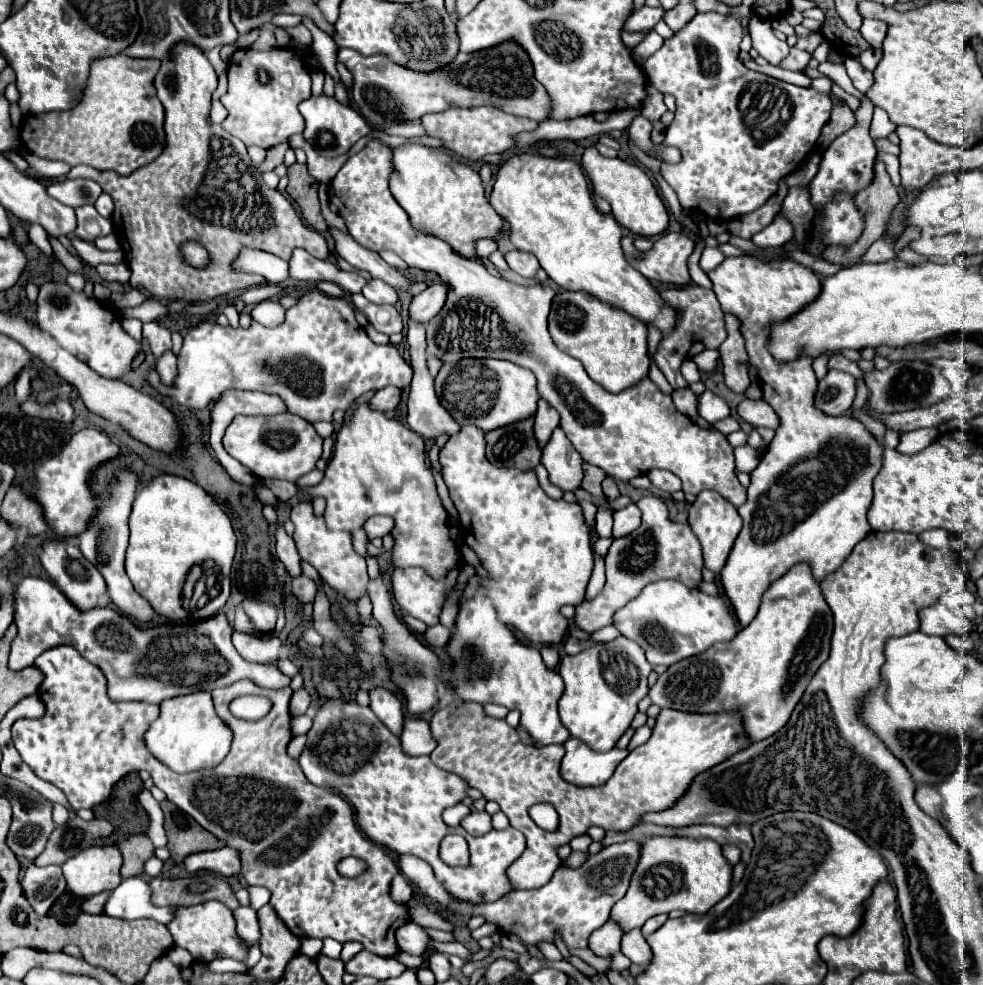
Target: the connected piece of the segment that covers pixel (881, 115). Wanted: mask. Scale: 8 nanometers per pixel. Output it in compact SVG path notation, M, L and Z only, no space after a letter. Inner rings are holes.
M874 107L874 117L870 125L870 136L873 140L887 138L896 129L896 125L890 121L888 114L880 107Z

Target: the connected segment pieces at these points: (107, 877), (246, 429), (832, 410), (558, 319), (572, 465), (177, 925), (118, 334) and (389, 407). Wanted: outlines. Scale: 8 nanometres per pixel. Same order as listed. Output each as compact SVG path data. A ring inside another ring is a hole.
M116 845L88 847L62 865L68 891L80 899L112 891L120 885L122 857Z
M280 413L272 417L238 415L228 425L222 445L258 479L284 479L292 483L310 473L322 455L322 437L314 431L310 423L306 423L306 419L290 413Z
M830 369L828 375L818 383L816 407L826 415L842 415L852 407L856 397L856 377L850 373Z
M562 291L552 299L548 317L552 341L560 351L578 359L590 379L610 393L620 393L648 375L650 359L646 347L646 325L626 311L612 307L584 291Z
M558 427L548 445L542 449L542 465L548 471L550 483L562 491L576 491L582 481L582 457Z
M206 901L190 907L176 907L174 919L166 927L174 937L174 945L190 951L194 961L200 963L210 963L214 959L226 959L226 957L236 961L246 961L250 951L250 945L246 945L242 937L236 933L236 921L232 911L218 901Z
M52 281L52 283L44 283L40 287L36 313L38 313L38 325L44 331L48 331L62 349L66 349L74 357L82 359L90 369L94 369L98 375L102 375L106 379L120 379L122 375L126 375L132 369L132 361L142 351L142 343L124 333L124 329L120 325L120 315L112 313L108 309L108 305L102 305L96 299L88 299L84 293L74 293L64 281Z
M384 387L382 391L376 391L374 397L368 401L368 405L380 413L394 411L398 403L400 403L400 391L396 387Z

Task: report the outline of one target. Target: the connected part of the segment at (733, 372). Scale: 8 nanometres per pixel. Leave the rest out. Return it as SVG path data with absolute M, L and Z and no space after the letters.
M726 313L726 331L728 339L720 347L720 359L722 359L722 371L724 371L724 383L728 389L732 389L738 395L744 395L750 379L748 379L748 355L744 349L744 337L740 333L740 319L736 315Z

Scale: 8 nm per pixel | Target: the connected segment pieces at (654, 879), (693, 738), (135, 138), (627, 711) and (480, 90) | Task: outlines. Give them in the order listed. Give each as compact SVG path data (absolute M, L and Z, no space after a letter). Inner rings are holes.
M656 835L640 841L640 859L632 873L626 895L616 901L610 913L622 931L642 927L646 919L682 909L688 913L706 913L730 891L732 867L722 857L720 845L712 839L694 839L684 835Z
M450 701L432 715L430 729L438 741L438 747L430 755L432 763L462 777L470 787L478 789L486 801L496 801L500 811L508 817L510 827L526 837L524 853L506 871L514 889L538 889L546 885L562 865L558 847L566 845L572 837L584 835L594 825L612 831L628 831L638 823L640 815L670 807L670 803L686 791L696 773L718 765L722 759L750 745L742 733L738 715L690 715L662 709L650 739L630 751L606 785L580 789L560 779L558 763L562 759L562 745L528 747L520 743L514 727L504 719L486 717L484 707L478 703ZM534 803L554 805L560 815L560 827L554 833L542 831L532 823L528 807Z
M126 55L94 61L82 99L74 109L28 117L24 121L24 129L20 129L24 147L42 159L64 161L70 167L84 163L102 169L102 163L110 163L110 171L120 175L128 175L150 163L150 159L162 153L164 143L164 107L154 89L158 67L160 61L156 59L130 59Z
M618 637L610 643L598 643L578 655L566 655L558 673L564 679L564 695L558 701L558 715L572 737L584 741L594 751L608 751L628 729L636 715L636 705L648 695L648 675L652 665L636 641Z
M514 41L494 45L474 53L458 53L452 63L436 71L412 71L390 61L386 55L362 57L356 51L340 49L342 61L354 75L352 99L358 113L374 127L386 121L418 121L426 113L446 111L454 107L494 105L506 113L544 121L550 111L550 101L544 87L536 81L528 53Z

